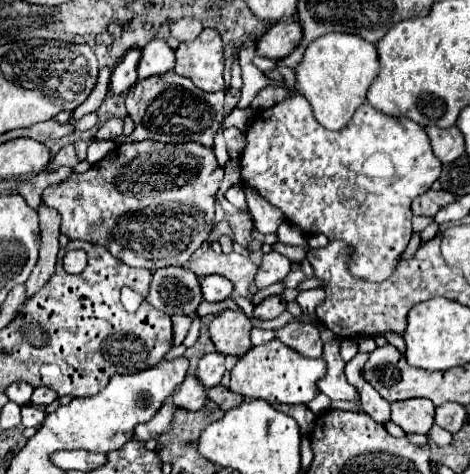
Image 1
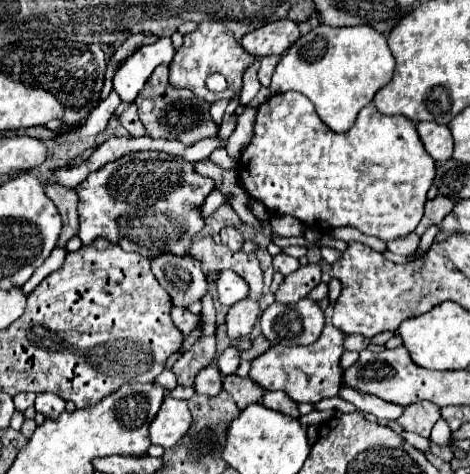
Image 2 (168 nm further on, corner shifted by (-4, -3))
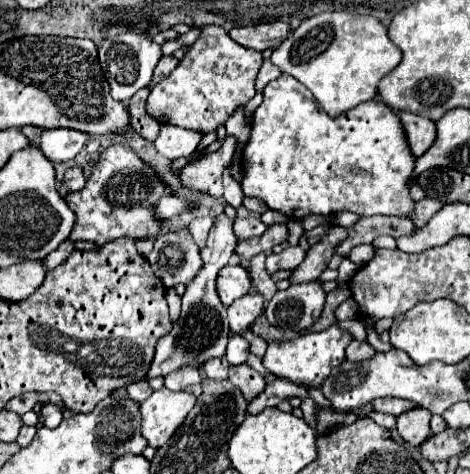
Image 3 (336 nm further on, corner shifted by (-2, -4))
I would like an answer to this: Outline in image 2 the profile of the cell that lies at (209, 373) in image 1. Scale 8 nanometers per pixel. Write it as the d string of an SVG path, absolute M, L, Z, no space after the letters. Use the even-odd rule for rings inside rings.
M227 347L219 357L217 357L217 367L221 375L233 375L239 367L239 351L235 347Z

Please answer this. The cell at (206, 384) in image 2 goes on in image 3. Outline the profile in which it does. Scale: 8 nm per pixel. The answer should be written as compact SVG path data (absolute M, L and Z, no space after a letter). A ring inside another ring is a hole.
M213 358L209 360L207 364L203 364L203 370L207 374L207 378L213 378L213 380L225 380L227 378L227 370L229 370L229 364L227 364L227 358Z

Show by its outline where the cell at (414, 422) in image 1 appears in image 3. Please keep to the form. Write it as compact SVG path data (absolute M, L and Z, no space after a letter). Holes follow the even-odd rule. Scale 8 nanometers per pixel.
M413 408L413 410L403 412L403 414L397 416L397 432L399 432L399 436L407 444L419 446L431 434L429 420L431 420L431 412L429 410L425 410L425 408Z

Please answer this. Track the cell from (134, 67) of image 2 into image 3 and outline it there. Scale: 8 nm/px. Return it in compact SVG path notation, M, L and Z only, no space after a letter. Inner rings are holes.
M123 32L113 36L111 40L103 40L99 48L99 64L103 68L103 74L111 86L111 96L115 100L129 100L137 90L149 86L153 70L161 58L161 46L155 44L149 36L149 32Z

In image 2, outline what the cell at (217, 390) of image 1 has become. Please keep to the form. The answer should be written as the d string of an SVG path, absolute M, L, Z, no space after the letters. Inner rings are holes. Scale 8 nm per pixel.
M227 375L223 379L223 389L229 391L229 395L235 399L235 403L237 403L239 409L245 409L251 403L259 403L261 397L263 397L263 393L265 393L261 387L253 385L247 377L241 379L237 375Z

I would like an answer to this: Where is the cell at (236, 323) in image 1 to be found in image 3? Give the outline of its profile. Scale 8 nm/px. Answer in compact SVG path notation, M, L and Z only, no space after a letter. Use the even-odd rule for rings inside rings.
M257 292L245 294L229 306L229 328L233 332L243 332L259 314L263 314L263 296Z

